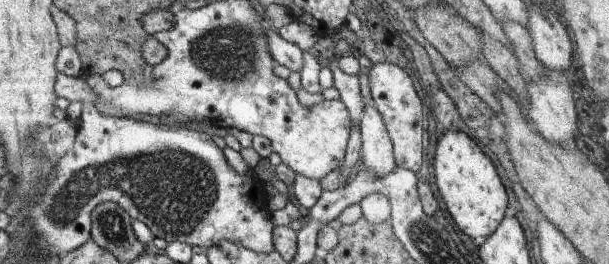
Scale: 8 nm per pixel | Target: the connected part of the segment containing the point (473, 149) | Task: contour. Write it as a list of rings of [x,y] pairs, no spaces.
[[[457,128],[445,132],[437,142],[433,170],[444,208],[461,231],[477,242],[491,236],[505,216],[508,198],[505,183],[499,178],[489,156],[483,154],[481,148]]]

